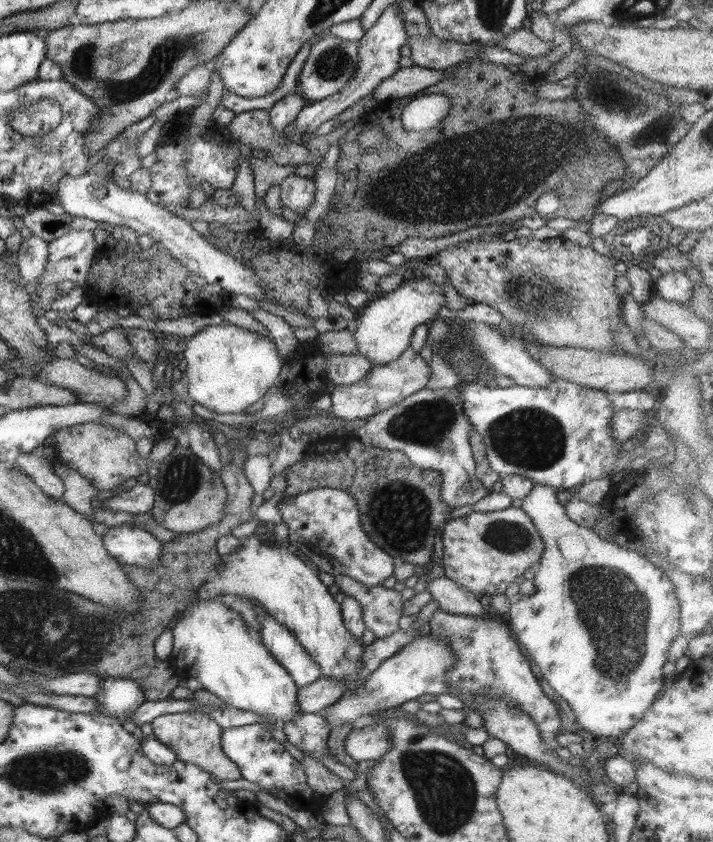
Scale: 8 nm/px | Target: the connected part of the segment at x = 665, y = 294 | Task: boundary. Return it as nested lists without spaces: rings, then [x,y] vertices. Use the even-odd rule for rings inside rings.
[[[670,271],[662,273],[653,281],[654,293],[666,300],[687,304],[692,296],[693,283],[685,272]]]

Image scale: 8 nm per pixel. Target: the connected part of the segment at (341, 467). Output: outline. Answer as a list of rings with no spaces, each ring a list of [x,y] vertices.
[[[348,440],[344,444],[338,442],[316,442],[316,454],[310,454],[310,460],[316,460],[316,464],[305,464],[304,458],[294,465],[286,468],[287,486],[285,496],[296,496],[301,491],[309,491],[316,487],[332,487],[350,492],[358,500],[360,508],[360,520],[365,533],[380,548],[383,548],[395,559],[404,559],[420,568],[424,564],[434,563],[434,538],[438,528],[450,518],[453,508],[442,500],[441,478],[442,475],[435,470],[420,468],[410,462],[406,454],[397,450],[378,448],[359,440]]]

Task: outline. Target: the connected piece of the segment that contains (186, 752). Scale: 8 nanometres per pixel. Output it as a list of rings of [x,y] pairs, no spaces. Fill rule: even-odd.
[[[202,711],[179,712],[157,716],[151,723],[154,738],[174,751],[177,758],[197,764],[198,767],[215,776],[218,780],[238,780],[241,770],[222,750],[223,729],[216,721]]]

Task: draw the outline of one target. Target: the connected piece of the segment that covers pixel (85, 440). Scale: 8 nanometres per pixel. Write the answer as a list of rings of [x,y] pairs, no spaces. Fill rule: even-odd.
[[[87,422],[74,428],[56,430],[51,436],[58,443],[60,451],[57,460],[77,470],[92,486],[106,493],[124,484],[128,478],[135,478],[147,472],[148,460],[142,458],[135,442],[122,430],[106,427],[102,423]]]

